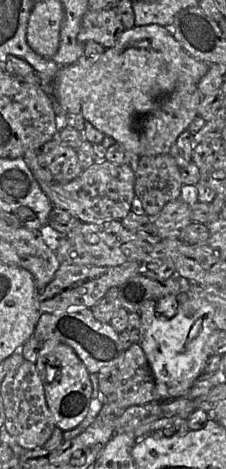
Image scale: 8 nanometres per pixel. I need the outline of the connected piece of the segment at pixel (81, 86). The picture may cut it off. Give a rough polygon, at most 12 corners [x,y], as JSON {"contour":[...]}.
{"contour":[[166,27],[60,67],[52,96],[139,158],[138,116],[209,65]]}

